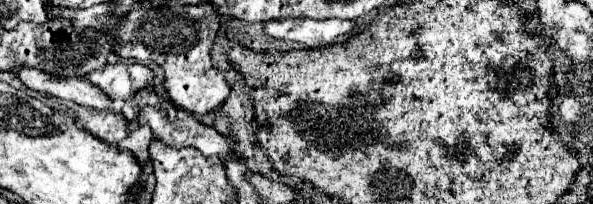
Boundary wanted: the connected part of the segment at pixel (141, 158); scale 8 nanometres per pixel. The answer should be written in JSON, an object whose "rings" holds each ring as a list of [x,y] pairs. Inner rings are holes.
{"rings":[[[138,126],[136,130],[132,130],[120,144],[120,150],[128,150],[134,154],[134,158],[138,160],[138,164],[144,168],[146,160],[148,160],[148,146],[152,140],[152,132],[148,126]]]}

